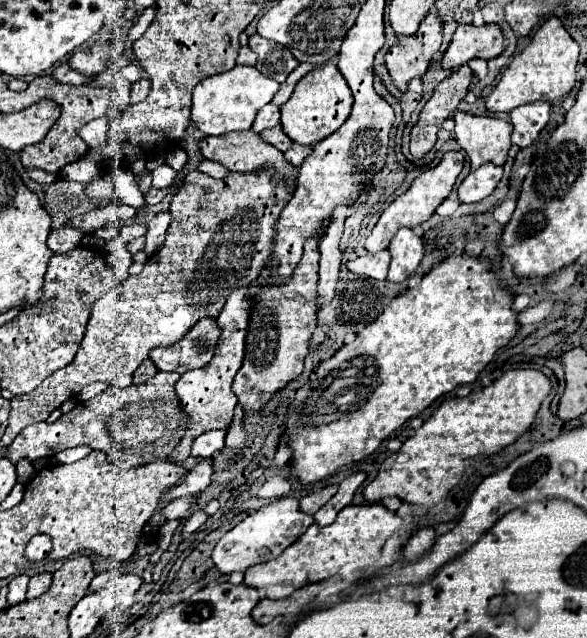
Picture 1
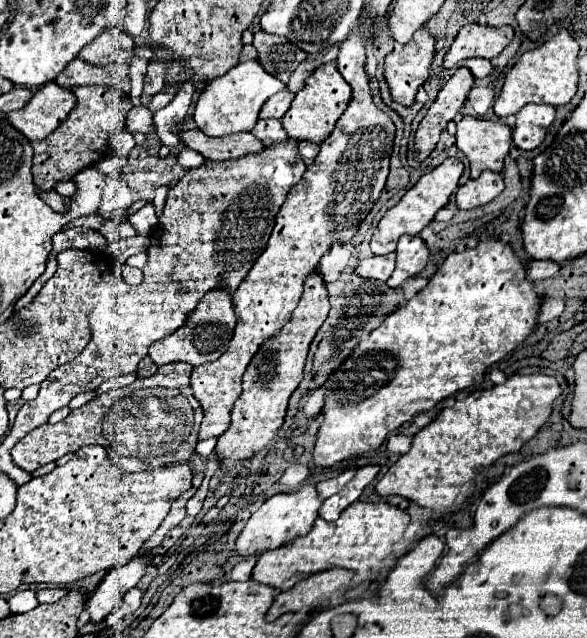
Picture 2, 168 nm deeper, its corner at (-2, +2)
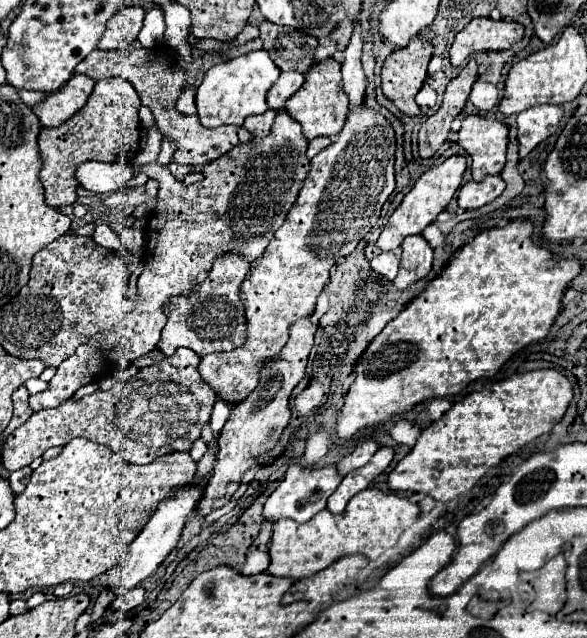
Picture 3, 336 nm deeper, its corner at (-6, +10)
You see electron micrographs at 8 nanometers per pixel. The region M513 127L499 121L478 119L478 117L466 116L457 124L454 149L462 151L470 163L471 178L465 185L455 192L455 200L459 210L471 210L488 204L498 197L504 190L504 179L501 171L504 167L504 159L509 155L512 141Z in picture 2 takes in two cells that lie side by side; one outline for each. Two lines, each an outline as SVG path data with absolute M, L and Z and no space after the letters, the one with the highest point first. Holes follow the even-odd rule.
M466 116L457 124L454 149L462 151L470 163L471 178L478 178L482 172L489 170L501 172L504 167L504 159L509 155L512 141L513 127L499 121L478 119L478 117Z
M486 170L474 179L470 178L465 185L455 192L459 210L471 210L488 204L504 190L504 179L501 172Z

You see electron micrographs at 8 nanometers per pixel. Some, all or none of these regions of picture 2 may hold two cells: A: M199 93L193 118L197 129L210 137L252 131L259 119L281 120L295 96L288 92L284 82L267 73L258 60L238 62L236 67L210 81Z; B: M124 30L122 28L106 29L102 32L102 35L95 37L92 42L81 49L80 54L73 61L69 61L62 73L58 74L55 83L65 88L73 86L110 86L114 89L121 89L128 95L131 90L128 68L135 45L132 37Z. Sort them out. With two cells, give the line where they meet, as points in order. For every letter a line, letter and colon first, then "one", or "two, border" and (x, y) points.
A: two, border (285, 88), (275, 92), (260, 107), (259, 118)
B: two, border (77, 57), (97, 66), (128, 61)

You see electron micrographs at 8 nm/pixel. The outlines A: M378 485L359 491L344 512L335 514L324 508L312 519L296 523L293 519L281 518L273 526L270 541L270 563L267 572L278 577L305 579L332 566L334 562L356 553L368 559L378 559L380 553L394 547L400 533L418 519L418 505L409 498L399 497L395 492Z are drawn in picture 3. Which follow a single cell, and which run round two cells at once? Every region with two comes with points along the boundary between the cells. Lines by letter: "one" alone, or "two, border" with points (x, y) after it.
A: one

